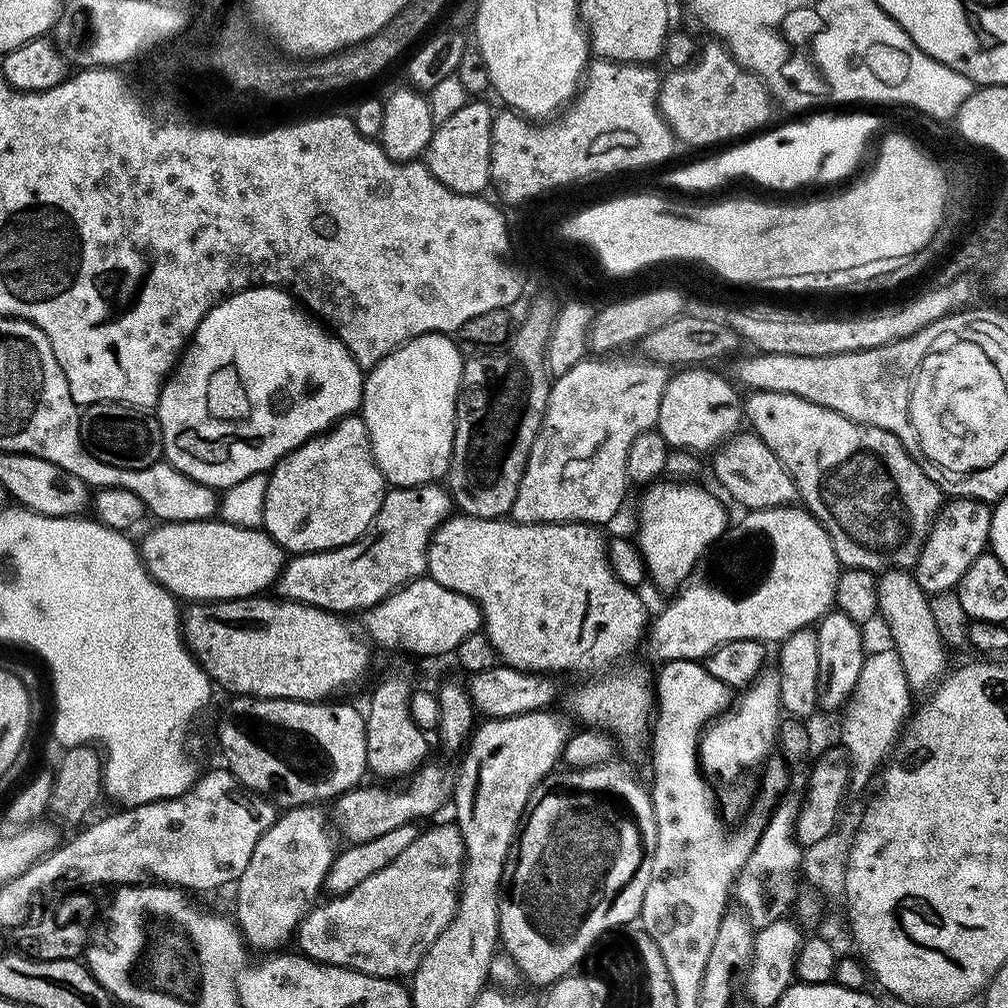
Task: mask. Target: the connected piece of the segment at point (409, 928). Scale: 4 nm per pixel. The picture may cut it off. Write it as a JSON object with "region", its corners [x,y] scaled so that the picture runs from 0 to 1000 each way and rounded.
{"region":[[[451,816],[433,817],[430,821],[423,822],[422,825],[420,822],[413,828],[411,835],[407,835],[407,839],[403,839],[403,843],[399,843],[399,847],[395,847],[395,851],[391,851],[391,855],[387,855],[387,859],[379,859],[379,863],[375,863],[375,867],[367,867],[367,871],[363,871],[363,875],[355,875],[355,879],[351,879],[346,885],[330,888],[328,891],[325,891],[329,893],[323,894],[322,897],[314,896],[307,901],[306,908],[302,910],[292,926],[293,935],[298,936],[298,938],[296,938],[297,943],[317,956],[330,956],[340,960],[350,960],[359,966],[384,968],[386,970],[408,969],[413,959],[419,954],[419,950],[427,942],[431,931],[435,931],[435,927],[438,927],[438,923],[442,923],[442,919],[450,911],[452,896],[456,890],[456,868],[459,862],[460,836],[458,835],[456,822],[452,820]]]}

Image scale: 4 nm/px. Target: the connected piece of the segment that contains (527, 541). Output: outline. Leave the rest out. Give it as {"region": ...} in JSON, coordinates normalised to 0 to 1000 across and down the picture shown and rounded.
{"region":[[[449,510],[439,516],[433,523],[429,535],[425,538],[425,565],[424,570],[434,575],[438,581],[456,589],[462,589],[476,600],[476,607],[480,611],[478,626],[490,641],[492,650],[503,662],[513,663],[515,667],[539,667],[541,669],[557,669],[556,667],[575,667],[578,663],[599,663],[610,655],[615,655],[627,639],[636,638],[641,627],[641,620],[645,615],[645,607],[639,604],[635,596],[635,587],[630,583],[623,583],[607,567],[603,561],[603,545],[601,532],[589,520],[515,520],[507,514],[483,516],[470,514],[459,510]]]}

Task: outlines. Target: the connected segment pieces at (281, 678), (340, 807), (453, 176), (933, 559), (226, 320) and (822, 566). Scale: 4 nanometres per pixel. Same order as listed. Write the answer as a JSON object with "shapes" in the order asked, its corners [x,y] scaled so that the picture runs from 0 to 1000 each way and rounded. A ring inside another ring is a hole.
{"shapes":[[[[255,589],[239,595],[190,597],[182,604],[183,637],[202,662],[211,680],[218,682],[219,679],[227,683],[227,688],[256,690],[259,694],[321,696],[364,669],[370,644],[360,630],[353,631],[340,610],[292,595],[266,593],[265,590]]],[[[422,756],[404,771],[394,782],[385,782],[389,780],[377,780],[381,782],[361,782],[362,780],[354,780],[348,782],[345,786],[341,786],[338,790],[332,791],[327,798],[327,813],[335,822],[336,828],[345,832],[346,838],[358,837],[365,835],[367,831],[373,831],[379,827],[383,827],[383,823],[392,823],[393,820],[400,817],[408,817],[416,814],[416,810],[429,810],[440,797],[447,795],[450,790],[450,770],[446,765],[443,766],[437,758],[429,758],[430,756]]],[[[468,97],[458,105],[458,109],[450,109],[446,117],[436,120],[429,128],[429,136],[419,156],[420,162],[424,163],[427,173],[438,181],[446,188],[454,192],[471,194],[479,191],[485,186],[488,178],[488,120],[490,118],[490,107],[479,103],[479,98]]],[[[944,494],[929,510],[929,517],[907,561],[911,581],[922,589],[943,587],[968,554],[981,543],[980,531],[984,517],[984,504],[977,497],[963,494]]],[[[281,285],[242,286],[206,307],[196,327],[188,337],[187,344],[183,346],[175,364],[163,378],[163,384],[159,386],[159,395],[153,402],[153,408],[161,423],[162,455],[172,460],[181,470],[200,478],[205,484],[228,485],[241,475],[248,474],[249,471],[265,469],[273,464],[279,454],[287,452],[293,444],[300,442],[310,434],[325,428],[340,413],[350,412],[358,404],[361,395],[361,374],[362,370],[353,362],[353,357],[344,343],[314,314],[303,309],[287,291],[282,289]]],[[[779,502],[776,504],[751,504],[742,506],[733,513],[738,520],[738,524],[758,524],[758,528],[762,528],[762,532],[766,532],[766,536],[770,536],[770,560],[766,560],[766,571],[762,571],[762,579],[758,579],[758,583],[754,583],[754,587],[750,587],[750,591],[742,591],[742,595],[718,595],[718,591],[714,591],[714,587],[706,587],[706,583],[693,583],[689,577],[683,577],[678,580],[666,592],[667,595],[655,608],[650,608],[649,614],[646,616],[645,622],[641,627],[641,639],[643,635],[643,651],[652,657],[660,657],[664,655],[691,655],[697,656],[704,648],[712,641],[716,641],[720,637],[732,637],[733,635],[753,635],[755,637],[775,637],[785,630],[788,626],[796,625],[797,623],[809,620],[814,615],[820,607],[826,606],[829,597],[829,578],[835,566],[835,561],[831,553],[827,550],[827,542],[823,538],[823,534],[819,530],[816,522],[809,516],[808,513],[802,511],[801,507],[794,502]]]]}

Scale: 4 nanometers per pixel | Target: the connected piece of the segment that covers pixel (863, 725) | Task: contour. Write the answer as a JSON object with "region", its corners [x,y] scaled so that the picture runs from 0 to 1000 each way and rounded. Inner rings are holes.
{"region":[[[878,641],[874,647],[869,647],[866,651],[865,648],[858,650],[849,684],[836,703],[837,715],[833,718],[831,732],[832,737],[838,742],[843,759],[840,781],[842,787],[855,785],[860,780],[865,765],[869,761],[870,765],[882,753],[891,729],[902,713],[903,703],[906,701],[905,693],[907,688],[899,677],[895,653],[888,643]]]}

